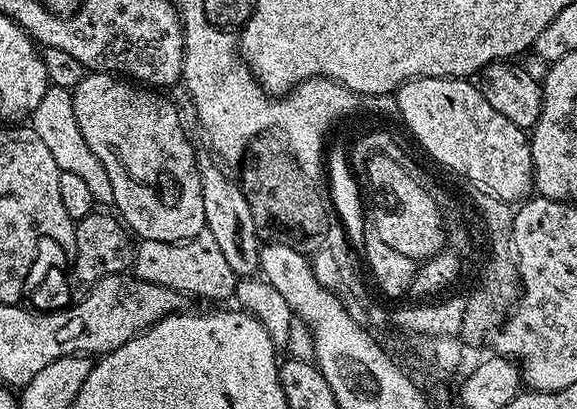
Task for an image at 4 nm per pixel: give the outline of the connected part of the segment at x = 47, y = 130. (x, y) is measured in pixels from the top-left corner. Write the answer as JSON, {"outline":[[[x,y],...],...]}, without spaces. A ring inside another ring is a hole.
{"outline":[[[49,85],[46,96],[42,96],[38,108],[30,115],[30,125],[37,136],[46,144],[46,149],[54,156],[54,164],[58,164],[60,172],[72,172],[74,176],[87,185],[93,203],[108,208],[114,203],[114,188],[110,188],[110,178],[106,176],[106,168],[102,162],[90,152],[86,140],[82,140],[82,128],[78,128],[78,120],[74,120],[74,104],[72,91],[63,90],[57,86]]]}

